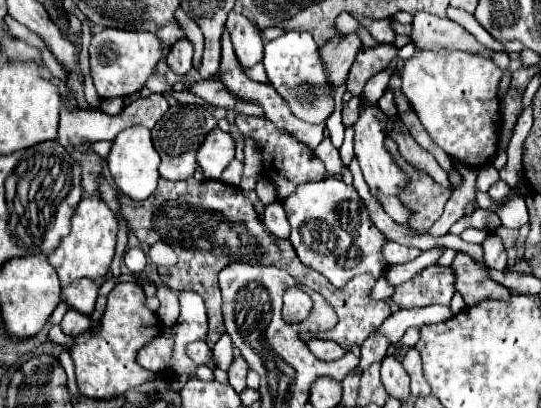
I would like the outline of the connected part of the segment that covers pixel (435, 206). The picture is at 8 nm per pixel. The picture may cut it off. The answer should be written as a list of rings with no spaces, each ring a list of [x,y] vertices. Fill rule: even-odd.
[[[392,137],[385,138],[385,147],[390,149],[390,153],[394,153],[394,161],[398,161],[398,165],[402,165],[402,169],[410,173],[410,193],[406,193],[406,197],[400,197],[400,201],[414,211],[410,227],[418,233],[424,233],[442,215],[452,190],[436,183],[426,171],[420,171],[414,165],[410,165],[400,155],[398,145]]]

